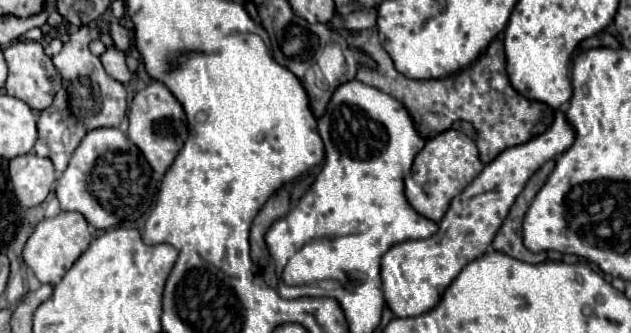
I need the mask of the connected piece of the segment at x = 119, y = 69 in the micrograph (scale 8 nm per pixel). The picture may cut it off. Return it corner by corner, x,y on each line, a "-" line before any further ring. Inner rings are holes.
107,48
105,54
101,54
101,62
105,72
119,80
121,84
129,84
131,82
131,72
127,68
127,60
125,60
125,52
117,50
117,48

